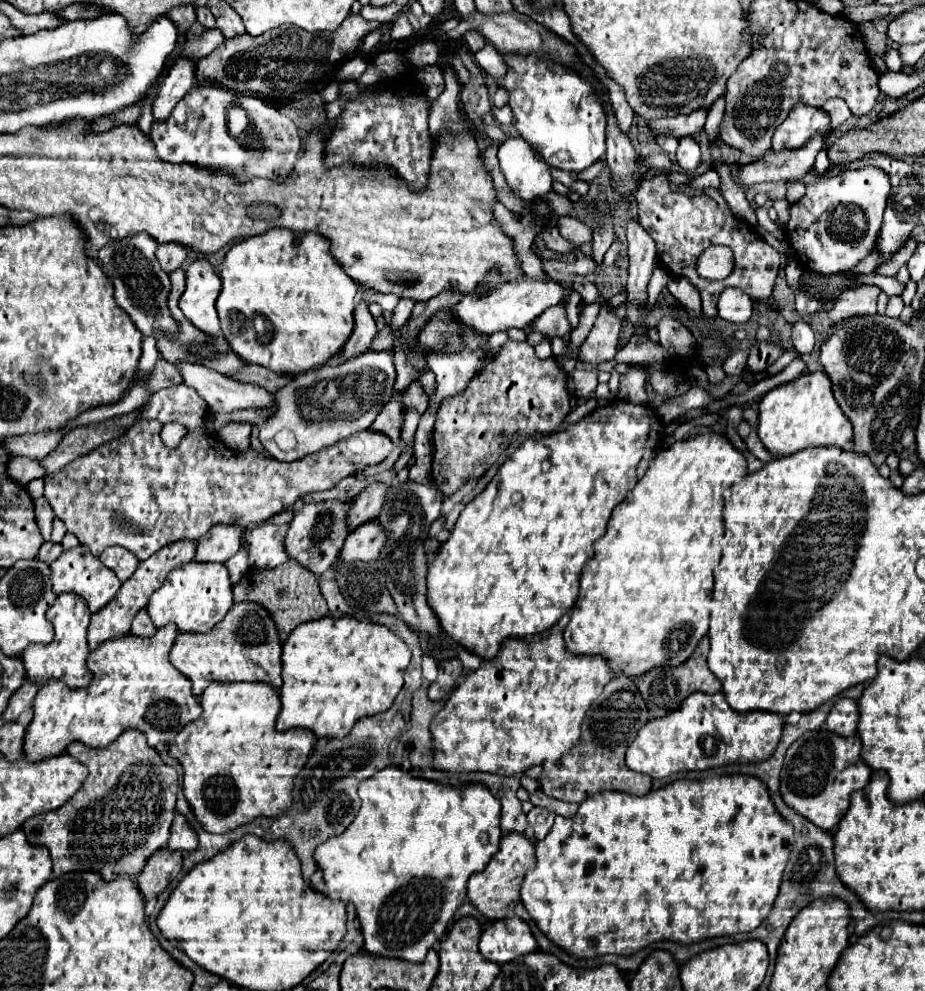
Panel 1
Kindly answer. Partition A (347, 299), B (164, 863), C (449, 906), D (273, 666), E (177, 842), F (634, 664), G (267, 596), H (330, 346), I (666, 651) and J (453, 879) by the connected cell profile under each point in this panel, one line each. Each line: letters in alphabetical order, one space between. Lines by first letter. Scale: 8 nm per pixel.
A H
B
C J
D
E
F I
G

